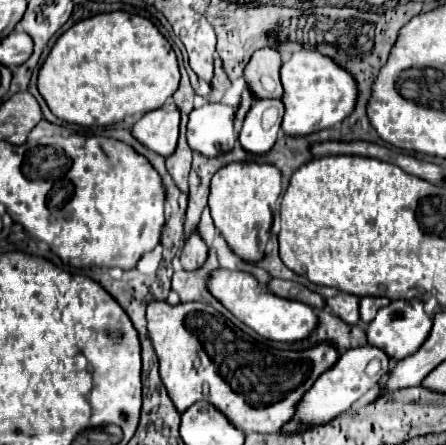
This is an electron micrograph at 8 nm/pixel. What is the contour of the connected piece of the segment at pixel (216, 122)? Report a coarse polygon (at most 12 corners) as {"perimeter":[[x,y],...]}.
{"perimeter":[[192,109],[188,145],[202,155],[234,147],[234,109]]}

